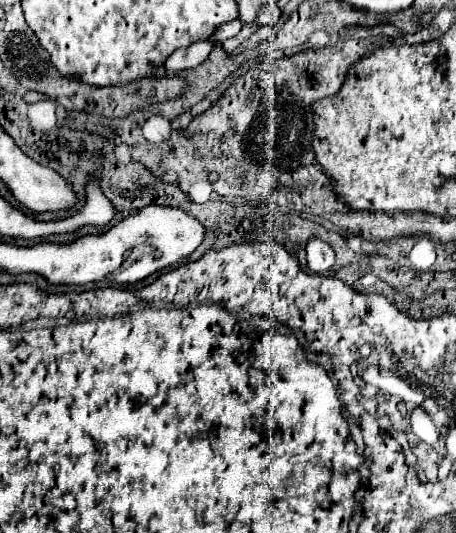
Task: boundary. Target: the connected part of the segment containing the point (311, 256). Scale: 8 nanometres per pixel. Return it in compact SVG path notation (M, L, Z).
M311 237L307 241L307 267L315 273L323 273L331 269L333 263L335 263L335 253L331 245L317 237Z

